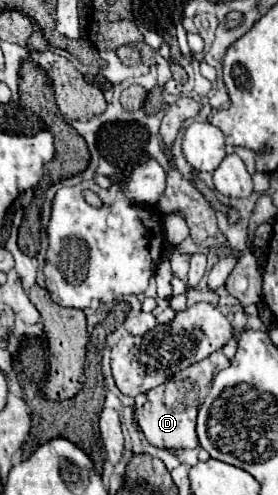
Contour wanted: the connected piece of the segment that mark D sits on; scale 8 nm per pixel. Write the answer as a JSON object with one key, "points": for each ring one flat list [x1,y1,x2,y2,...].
{"points":[[217,351,215,355,203,359,201,363,191,365,187,371,181,371,179,375,175,375,175,383,177,383,179,391,177,391,177,397,173,403,165,397,167,395,165,387,157,387,155,391,149,391,147,403,143,405,141,411,137,411,137,423,139,423,145,439,159,449,195,449,195,447,199,447,197,433,195,433,199,405,203,403,203,399,207,397,207,393,211,389,213,375,217,375,227,365,229,365,229,359,223,355,223,351]]}

